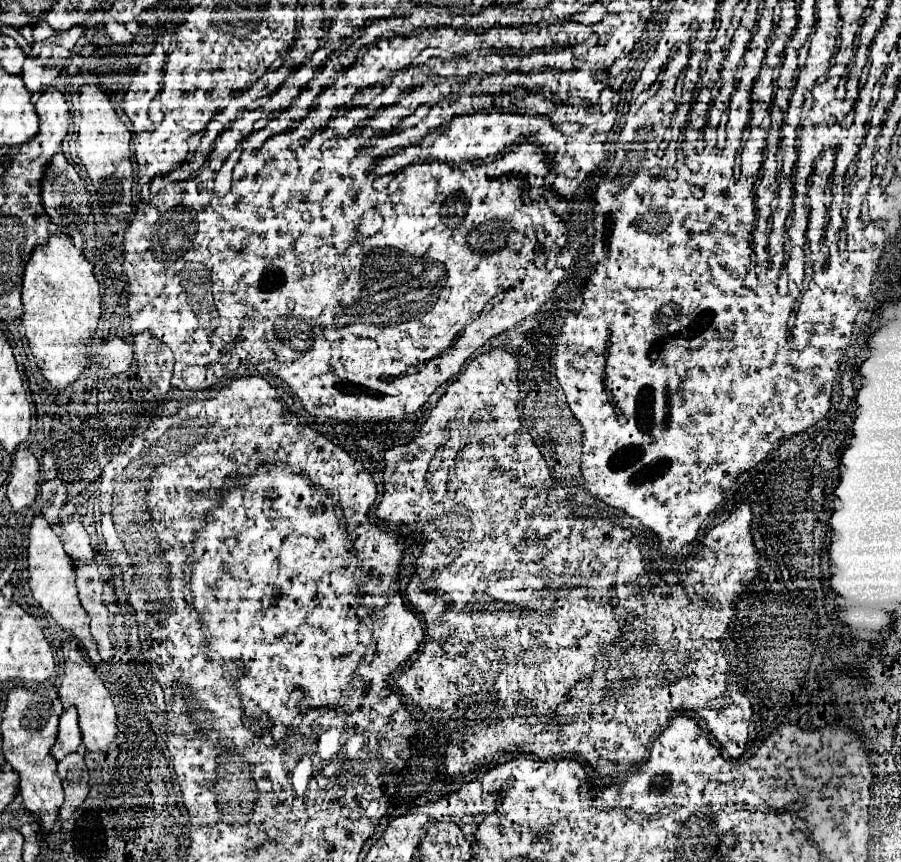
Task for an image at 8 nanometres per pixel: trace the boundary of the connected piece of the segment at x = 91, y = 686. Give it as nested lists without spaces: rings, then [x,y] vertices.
[[[67,641],[63,644],[65,673],[63,673],[63,681],[59,687],[59,699],[61,699],[63,707],[69,707],[69,705],[77,707],[79,729],[81,729],[83,745],[87,747],[87,751],[103,751],[117,737],[115,703],[113,703],[103,679],[97,675],[97,671],[93,667],[89,667],[88,660],[83,653],[73,651],[79,651],[75,641]]]

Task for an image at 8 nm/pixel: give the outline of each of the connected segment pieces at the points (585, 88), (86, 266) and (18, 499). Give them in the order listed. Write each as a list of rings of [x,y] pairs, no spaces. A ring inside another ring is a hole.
[[[591,70],[573,71],[567,75],[567,85],[572,96],[588,100],[591,104],[597,104],[600,95],[600,87],[596,87],[594,81],[594,72]]]
[[[49,235],[47,243],[33,249],[23,275],[23,317],[31,353],[45,379],[63,389],[73,383],[87,365],[87,343],[99,331],[101,295],[91,263],[69,237]]]
[[[29,449],[17,451],[13,457],[13,465],[9,471],[9,483],[7,483],[7,499],[13,511],[29,507],[35,501],[39,475],[41,475],[39,463],[33,457],[33,453]]]

